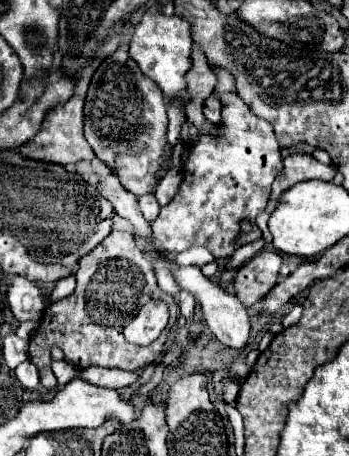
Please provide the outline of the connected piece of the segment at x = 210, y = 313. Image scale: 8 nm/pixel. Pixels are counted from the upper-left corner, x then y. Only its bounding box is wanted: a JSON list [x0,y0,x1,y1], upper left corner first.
[173,262,249,348]

